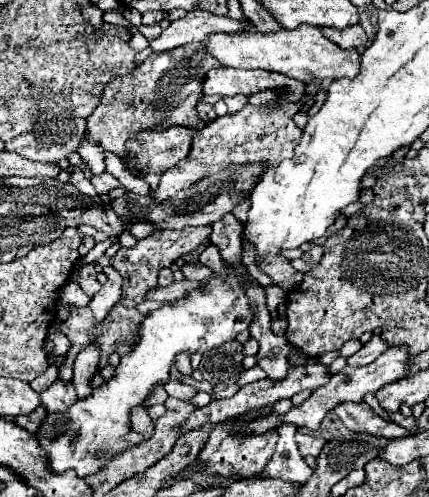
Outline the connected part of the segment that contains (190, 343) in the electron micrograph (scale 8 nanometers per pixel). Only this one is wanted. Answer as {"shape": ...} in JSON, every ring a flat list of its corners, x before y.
{"shape":[[228,264,226,274,226,280,212,276,206,280,208,286,204,290,194,290,188,298,150,312,140,326,140,342,134,344,130,354,122,356,114,378,96,388,86,400,78,400,68,412,46,416,46,422,40,426,36,436,50,456,52,470,60,474,72,468,80,474,80,478,96,474,100,466,128,448,124,438,130,432,130,410,142,404,156,384,164,384,170,378,170,366,174,364,178,352,208,352,228,340,234,340,240,330,248,330,252,320,248,298]]}

